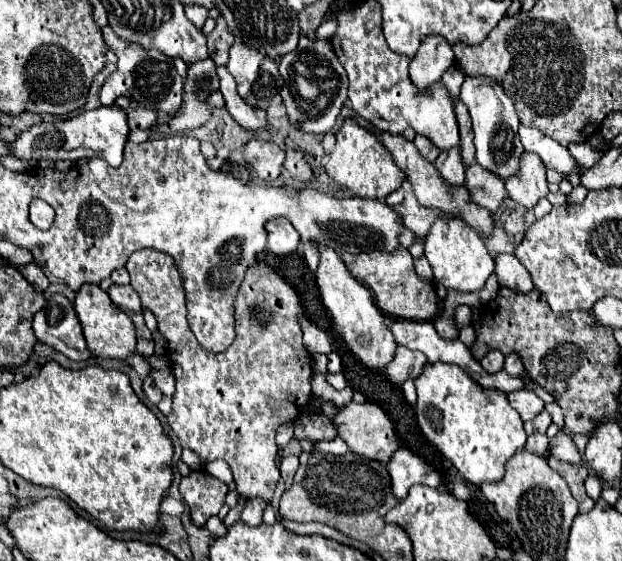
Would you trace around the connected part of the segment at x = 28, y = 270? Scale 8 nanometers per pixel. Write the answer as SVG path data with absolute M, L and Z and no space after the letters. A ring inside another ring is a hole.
M34 261L28 263L28 265L20 265L18 271L24 275L24 279L28 279L28 283L32 283L32 287L34 287L36 291L46 291L46 289L48 289L50 283L48 283L44 271L42 271Z

